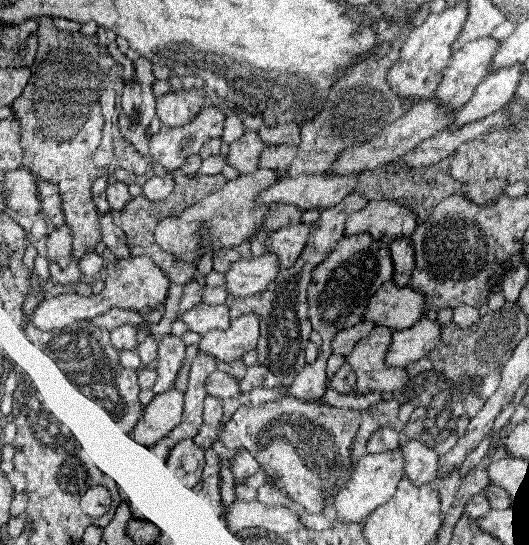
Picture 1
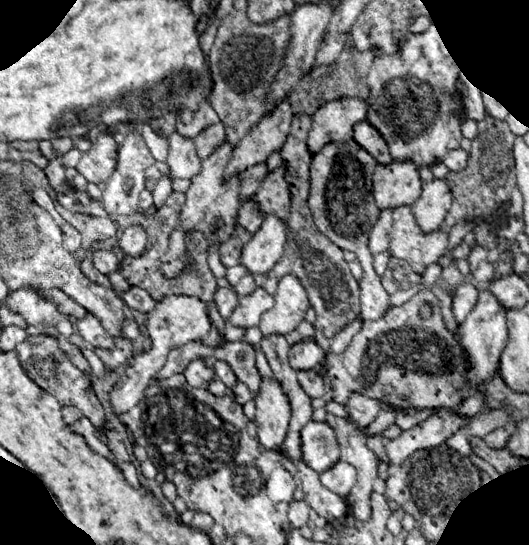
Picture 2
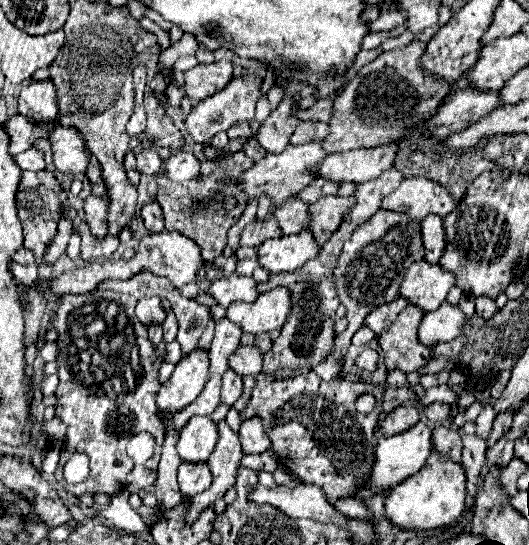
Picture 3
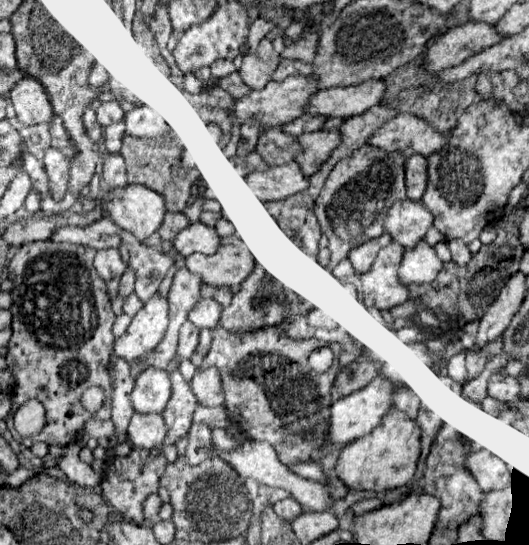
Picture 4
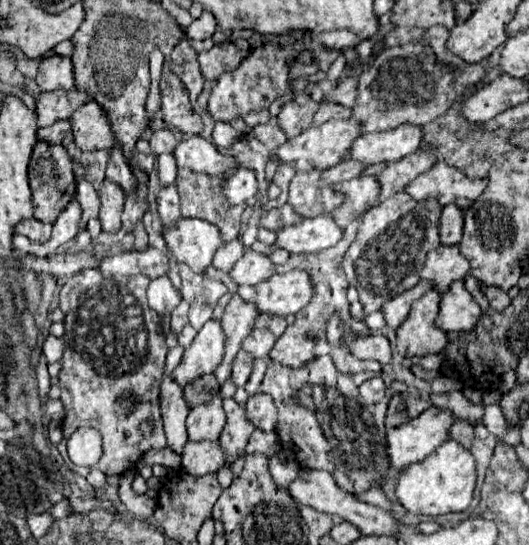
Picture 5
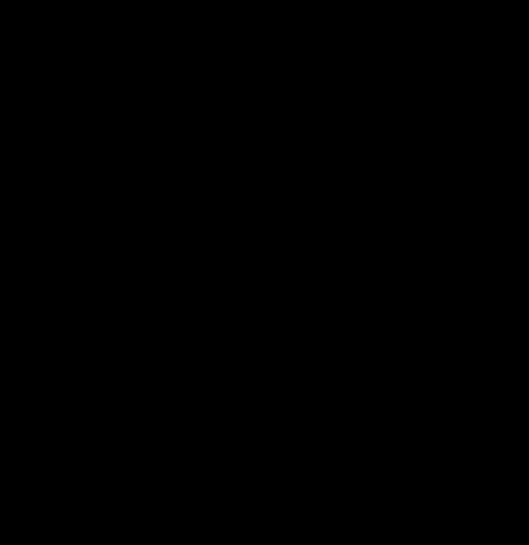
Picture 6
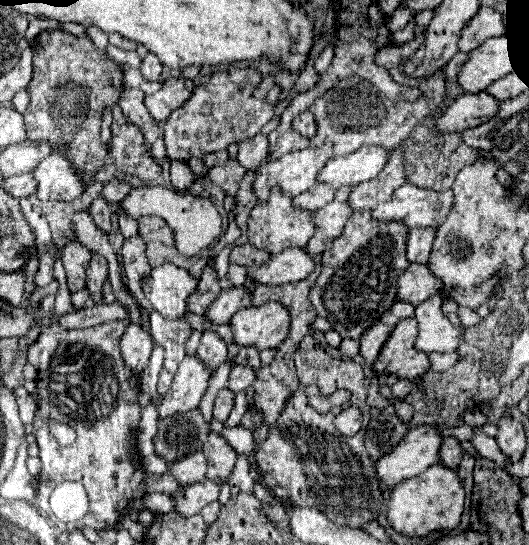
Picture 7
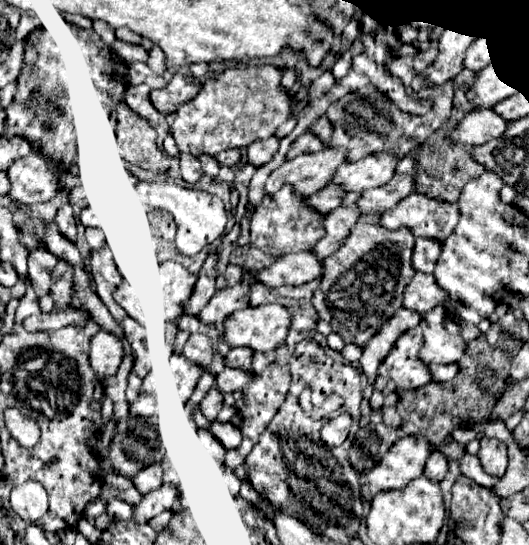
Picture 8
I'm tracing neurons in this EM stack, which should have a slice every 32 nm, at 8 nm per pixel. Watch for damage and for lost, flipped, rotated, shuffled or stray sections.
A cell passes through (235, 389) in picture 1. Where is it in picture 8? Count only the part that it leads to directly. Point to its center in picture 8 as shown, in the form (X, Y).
(230, 382)

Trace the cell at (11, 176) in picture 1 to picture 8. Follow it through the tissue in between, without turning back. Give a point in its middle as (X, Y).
(31, 181)

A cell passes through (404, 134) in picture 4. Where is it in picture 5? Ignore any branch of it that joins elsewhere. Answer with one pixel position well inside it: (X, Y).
(449, 186)

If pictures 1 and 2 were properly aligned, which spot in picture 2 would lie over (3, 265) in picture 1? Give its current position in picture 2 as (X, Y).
(58, 378)

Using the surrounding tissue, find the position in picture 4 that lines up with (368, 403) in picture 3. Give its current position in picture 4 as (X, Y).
(324, 360)

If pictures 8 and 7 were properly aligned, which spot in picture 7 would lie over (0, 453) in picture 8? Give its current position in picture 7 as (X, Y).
(37, 456)

